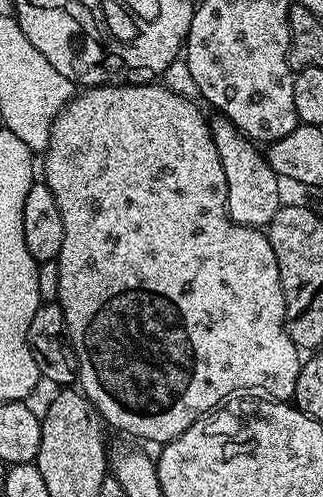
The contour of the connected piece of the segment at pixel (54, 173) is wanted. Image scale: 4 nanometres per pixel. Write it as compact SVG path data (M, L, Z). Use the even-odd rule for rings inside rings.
M112 83L109 87L88 87L85 91L77 90L53 117L50 125L48 147L42 152L42 158L44 158L42 181L54 197L54 201L58 205L58 213L62 213L62 233L64 234L62 249L60 250L60 256L54 260L58 269L58 293L56 297L66 321L68 340L71 341L72 351L76 354L79 390L87 397L97 416L107 426L109 423L110 426L117 427L118 430L125 431L128 435L137 435L140 439L149 439L150 442L156 443L155 445L163 445L170 442L171 439L179 437L186 429L190 429L190 425L194 425L204 416L213 414L223 404L220 402L223 399L230 398L231 395L249 395L252 399L273 399L273 404L276 405L287 404L295 396L302 355L296 346L296 342L288 336L286 322L288 314L284 308L284 290L280 284L280 270L278 269L278 261L274 257L274 249L270 249L270 241L263 230L248 227L245 223L236 223L229 215L226 172L222 170L222 157L218 157L218 149L214 149L214 137L212 136L209 120L206 115L204 119L203 113L186 96L179 95L178 92L171 91L170 88L163 87L160 83Z

